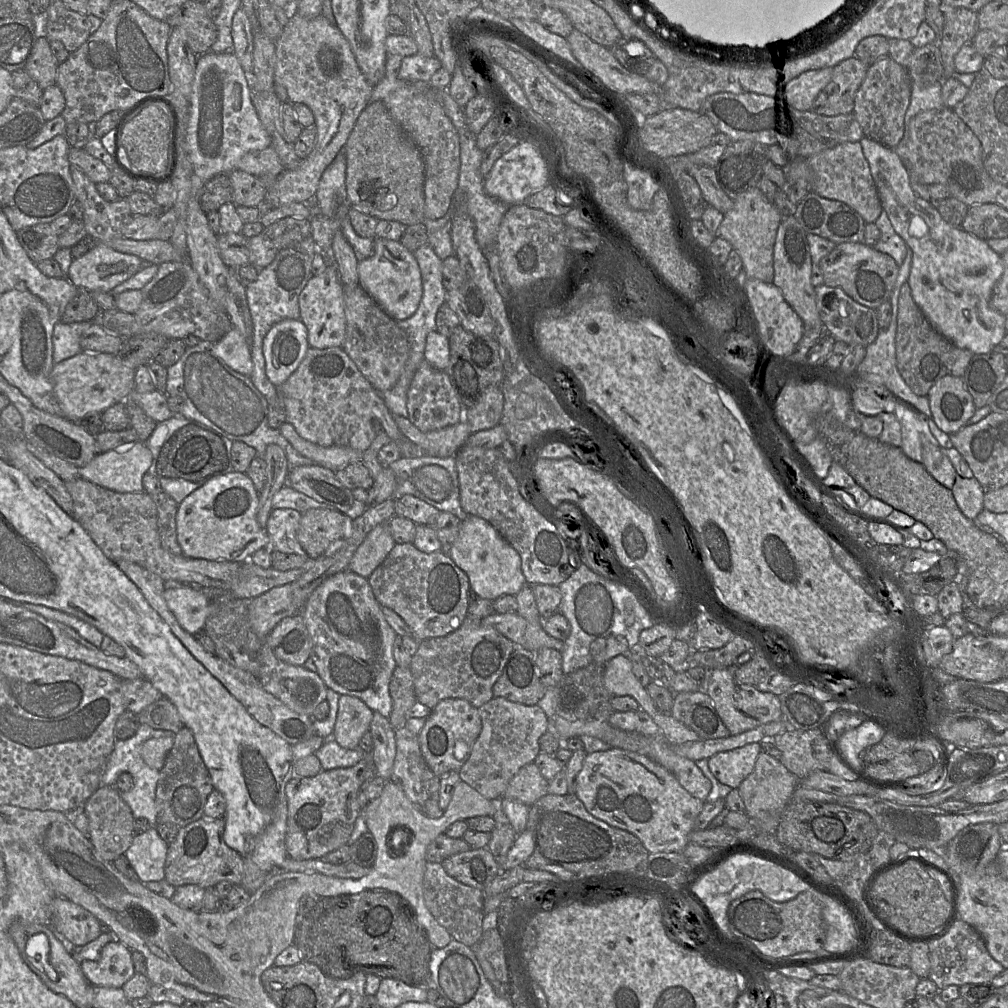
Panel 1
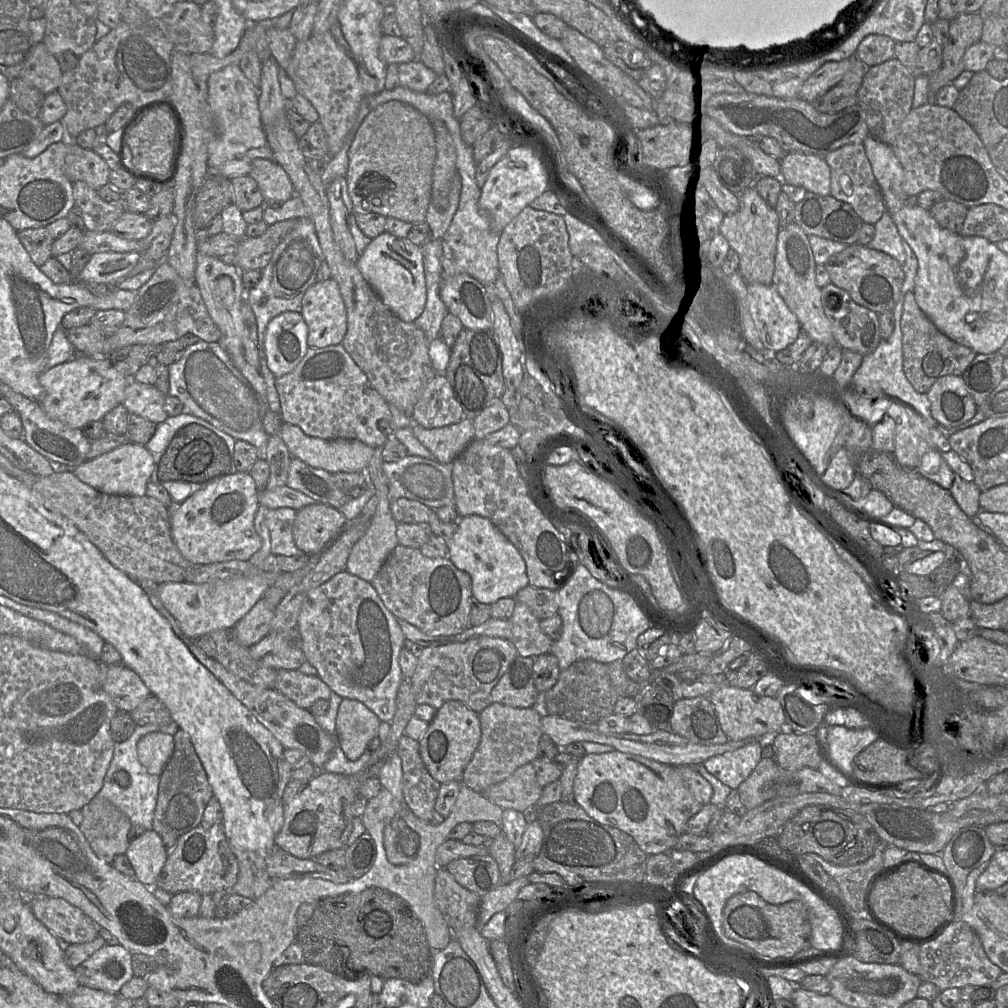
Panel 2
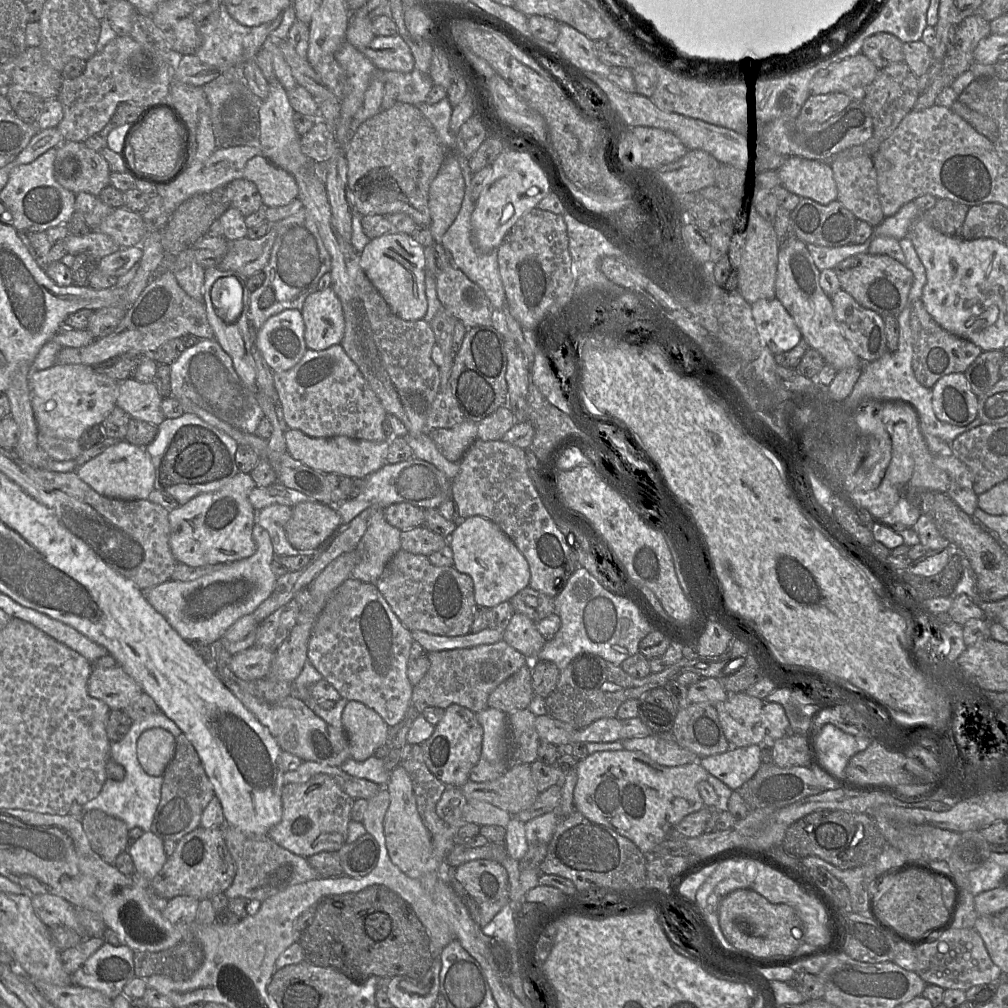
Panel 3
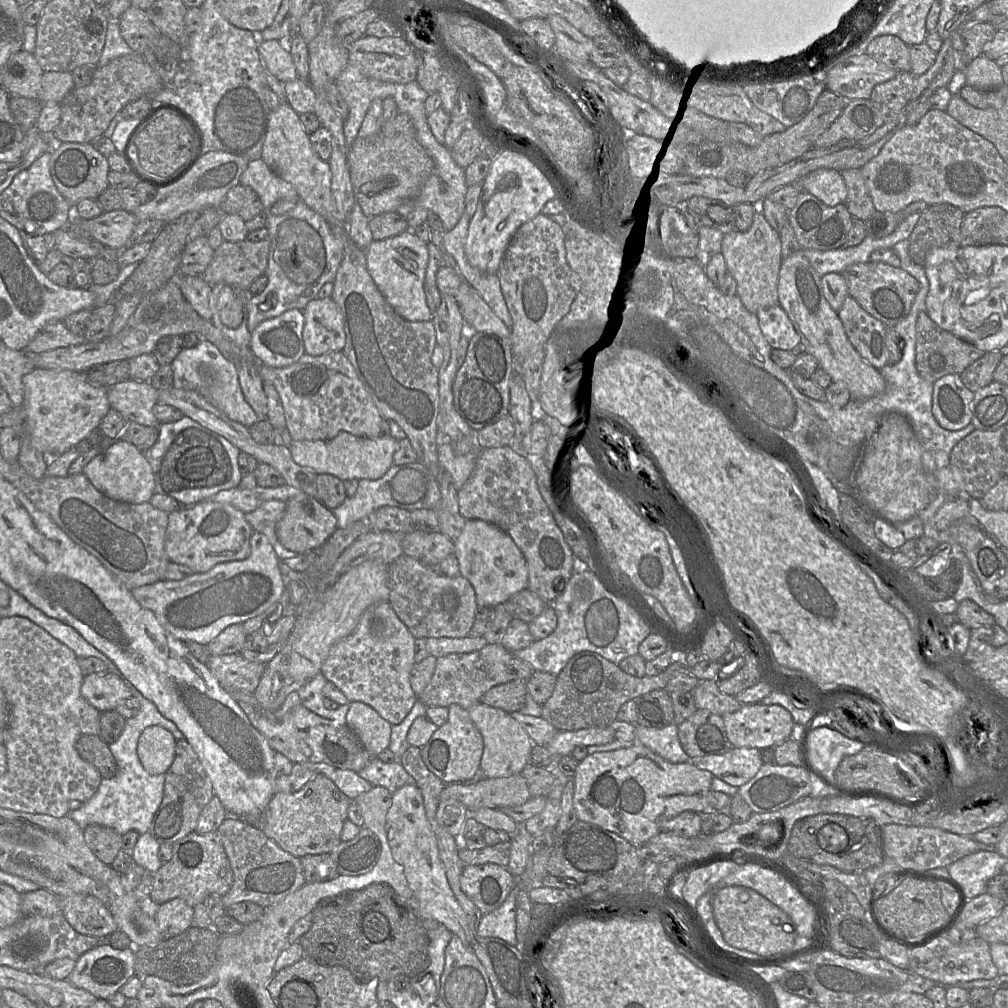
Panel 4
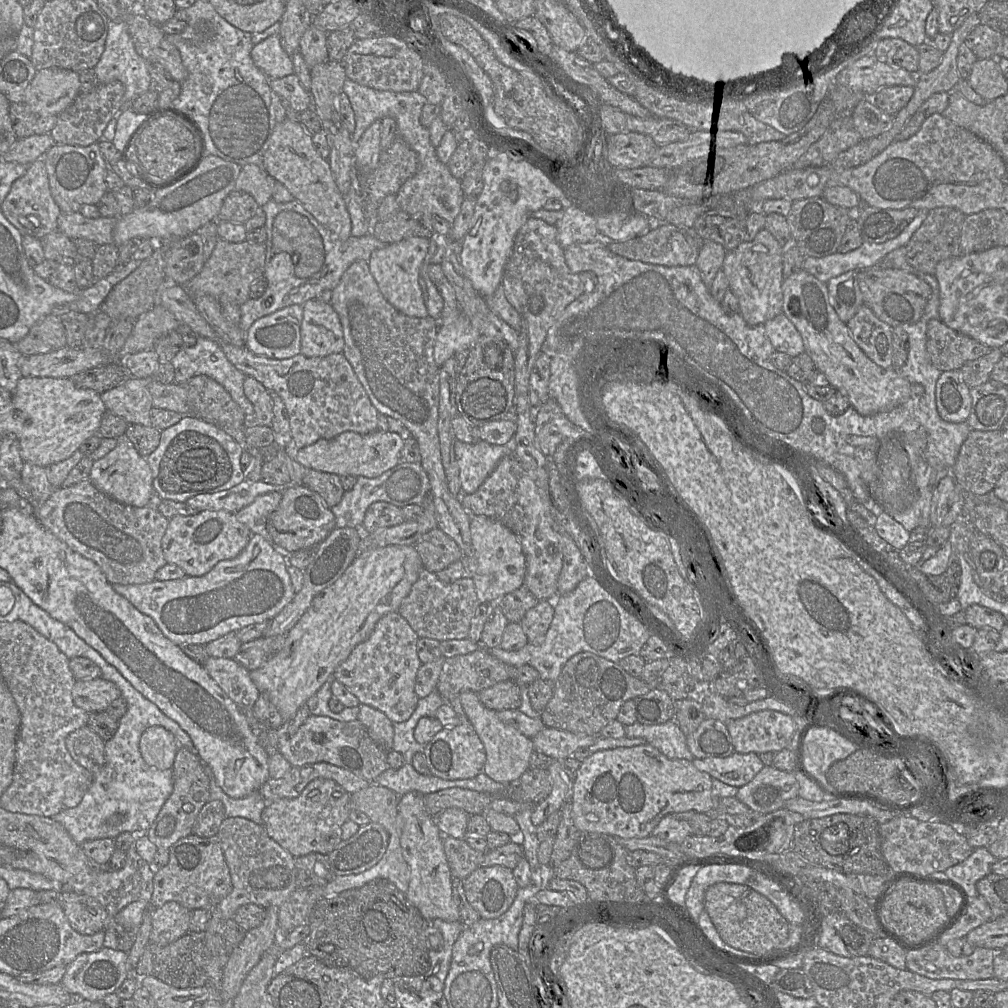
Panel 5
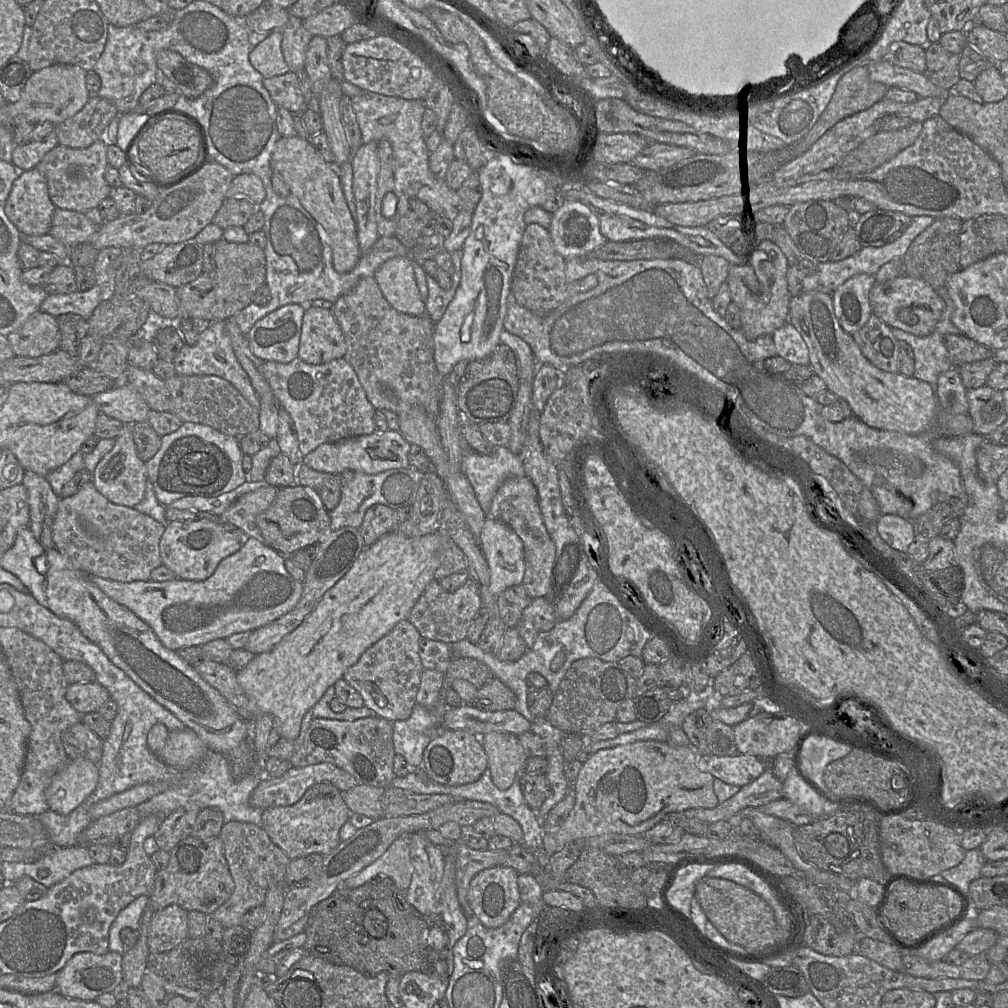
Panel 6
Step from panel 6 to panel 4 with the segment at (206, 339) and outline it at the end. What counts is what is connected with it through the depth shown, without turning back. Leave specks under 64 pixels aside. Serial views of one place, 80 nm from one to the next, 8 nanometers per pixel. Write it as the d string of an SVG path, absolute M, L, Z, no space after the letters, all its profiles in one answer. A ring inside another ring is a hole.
M201 339L196 346L182 349L171 362L171 367L174 388L197 392L229 419L247 428L258 421L257 414L243 395L235 365L212 342Z

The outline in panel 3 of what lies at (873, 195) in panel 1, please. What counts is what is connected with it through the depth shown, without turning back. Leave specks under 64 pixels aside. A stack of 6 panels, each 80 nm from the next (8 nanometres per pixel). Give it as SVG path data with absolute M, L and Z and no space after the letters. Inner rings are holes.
M835 156L830 164L837 186L837 199L856 219L873 227L879 225L885 217L872 157Z

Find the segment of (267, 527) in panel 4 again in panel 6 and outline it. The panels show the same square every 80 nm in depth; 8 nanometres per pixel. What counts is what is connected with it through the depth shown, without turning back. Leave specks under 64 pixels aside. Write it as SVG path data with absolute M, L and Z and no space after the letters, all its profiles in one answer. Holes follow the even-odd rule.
M265 485L240 496L221 515L221 519L241 529L249 538L264 543L264 538L256 525L256 517L267 510L276 498L278 488Z

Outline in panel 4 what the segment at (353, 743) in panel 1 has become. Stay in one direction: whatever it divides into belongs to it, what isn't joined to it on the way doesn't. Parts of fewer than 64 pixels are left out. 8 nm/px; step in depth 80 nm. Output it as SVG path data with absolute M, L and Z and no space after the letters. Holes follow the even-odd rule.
M350 702L346 725L374 757L389 747L392 725L363 702Z

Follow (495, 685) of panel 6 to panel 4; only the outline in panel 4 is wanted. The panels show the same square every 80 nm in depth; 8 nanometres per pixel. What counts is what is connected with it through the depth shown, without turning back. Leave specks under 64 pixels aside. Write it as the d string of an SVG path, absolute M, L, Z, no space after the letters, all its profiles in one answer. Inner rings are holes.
M513 680L492 687L484 693L480 702L511 714L519 712L523 708L527 694L527 681Z

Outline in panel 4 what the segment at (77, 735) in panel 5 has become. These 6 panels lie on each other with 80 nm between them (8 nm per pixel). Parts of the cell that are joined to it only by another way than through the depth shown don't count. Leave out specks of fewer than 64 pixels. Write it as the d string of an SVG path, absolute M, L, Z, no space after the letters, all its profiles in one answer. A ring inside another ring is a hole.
M82 735L75 743L80 757L92 764L102 778L112 778L117 771L117 765L108 744L97 735Z

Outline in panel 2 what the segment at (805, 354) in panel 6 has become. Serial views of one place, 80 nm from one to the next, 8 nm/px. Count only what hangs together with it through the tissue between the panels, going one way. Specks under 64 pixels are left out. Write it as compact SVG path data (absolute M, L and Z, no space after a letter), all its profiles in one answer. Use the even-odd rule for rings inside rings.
M747 284L748 308L764 347L778 352L792 344L801 332L800 323L773 285Z

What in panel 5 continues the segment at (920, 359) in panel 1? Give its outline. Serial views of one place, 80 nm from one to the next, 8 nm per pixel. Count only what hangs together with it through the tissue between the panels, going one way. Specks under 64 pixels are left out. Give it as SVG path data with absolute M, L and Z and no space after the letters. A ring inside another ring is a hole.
M940 319L927 323L926 348L932 364L941 372L960 370L968 361L978 359L992 349L948 327Z

